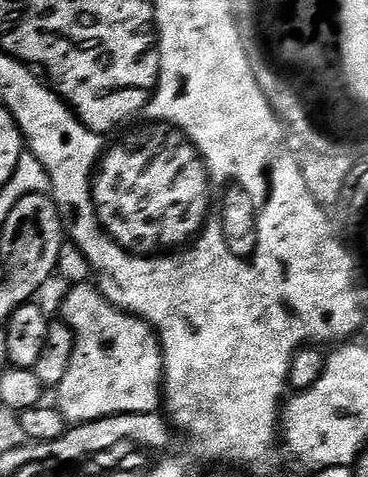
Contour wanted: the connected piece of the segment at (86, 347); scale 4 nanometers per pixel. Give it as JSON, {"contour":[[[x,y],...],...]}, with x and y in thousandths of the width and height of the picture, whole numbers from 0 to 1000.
{"contour":[[[255,595],[196,597],[179,608],[168,671],[204,696],[198,753],[188,753],[188,778],[155,809],[155,855],[185,885],[261,883],[296,870],[332,866],[418,866],[443,836],[443,725],[432,702],[402,673],[364,665],[285,629]]]}

